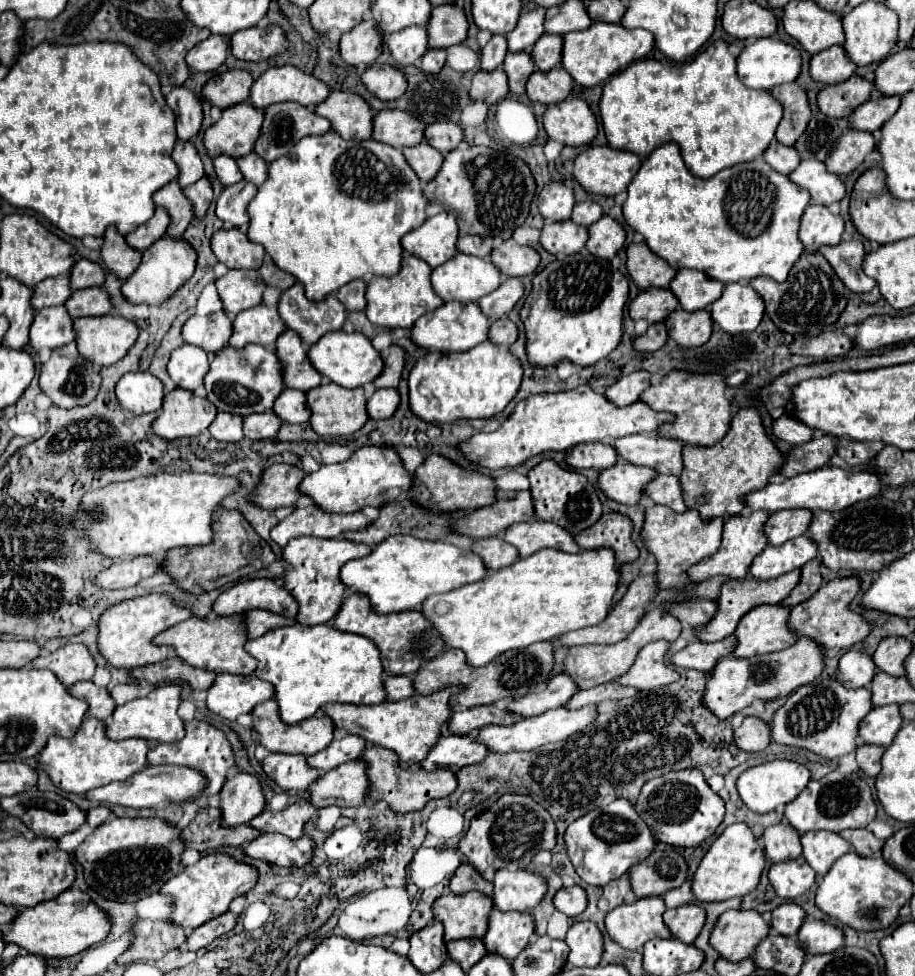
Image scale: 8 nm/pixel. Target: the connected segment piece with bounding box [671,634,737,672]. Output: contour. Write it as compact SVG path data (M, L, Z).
M733 634L719 640L719 642L693 640L681 652L673 654L671 662L679 668L693 668L693 670L711 672L711 666L715 666L715 662L719 662L719 658L733 654L735 646L737 646L737 636L733 636Z

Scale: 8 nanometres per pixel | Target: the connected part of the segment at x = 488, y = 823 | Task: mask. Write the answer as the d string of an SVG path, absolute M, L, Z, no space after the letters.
M503 794L487 812L471 820L467 834L459 840L459 850L475 870L487 868L525 868L539 850L551 850L555 846L555 824L543 806L531 796Z

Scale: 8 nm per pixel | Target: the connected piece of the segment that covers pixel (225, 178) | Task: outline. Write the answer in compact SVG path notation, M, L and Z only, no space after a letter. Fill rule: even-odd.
M217 156L213 160L213 168L215 168L215 174L223 186L231 186L231 184L237 184L243 180L243 176L231 156Z

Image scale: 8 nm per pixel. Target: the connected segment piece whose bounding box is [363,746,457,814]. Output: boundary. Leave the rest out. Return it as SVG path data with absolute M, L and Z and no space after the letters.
M379 746L367 748L363 752L363 758L369 762L367 774L371 780L371 788L369 788L369 796L373 798L383 798L389 802L389 808L395 812L413 812L413 810L421 810L429 800L433 798L445 798L449 794L455 792L457 788L457 776L451 770L423 770L421 766L417 766L415 770L407 770L399 766L399 758L395 758L395 754L391 754L391 750L383 750Z

